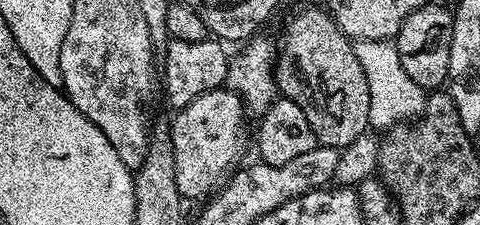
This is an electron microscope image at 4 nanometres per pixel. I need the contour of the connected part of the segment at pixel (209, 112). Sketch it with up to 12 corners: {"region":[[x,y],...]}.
{"region":[[224,86],[169,127],[177,190],[202,201],[243,148],[245,109]]}

